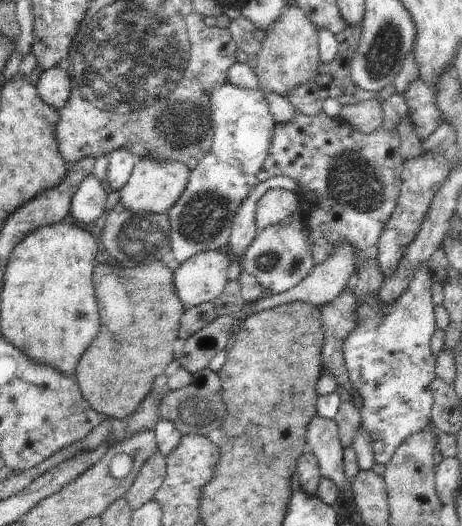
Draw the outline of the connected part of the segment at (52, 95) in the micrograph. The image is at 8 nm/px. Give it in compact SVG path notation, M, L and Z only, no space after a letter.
M62 65L55 66L41 74L36 90L43 103L59 111L70 98L70 75Z

